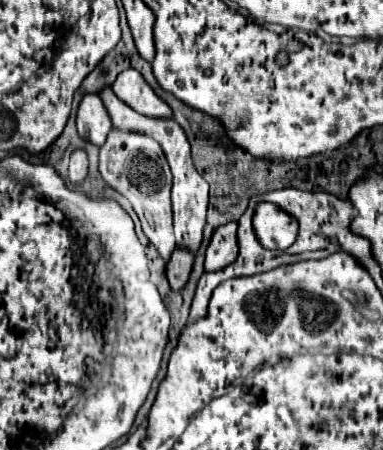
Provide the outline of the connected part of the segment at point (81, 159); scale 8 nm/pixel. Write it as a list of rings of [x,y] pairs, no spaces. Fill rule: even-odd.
[[[75,151],[69,163],[69,181],[73,185],[79,185],[85,177],[87,177],[87,155],[85,151]]]

